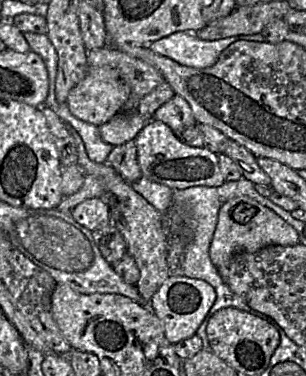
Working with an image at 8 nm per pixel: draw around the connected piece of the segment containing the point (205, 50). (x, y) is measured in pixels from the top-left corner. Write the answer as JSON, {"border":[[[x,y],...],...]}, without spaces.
{"border":[[[179,31],[150,43],[148,46],[155,53],[166,56],[181,65],[203,69],[213,66],[221,52],[237,41],[263,43],[265,39],[260,33],[256,33],[205,41],[198,38],[194,32]]]}

